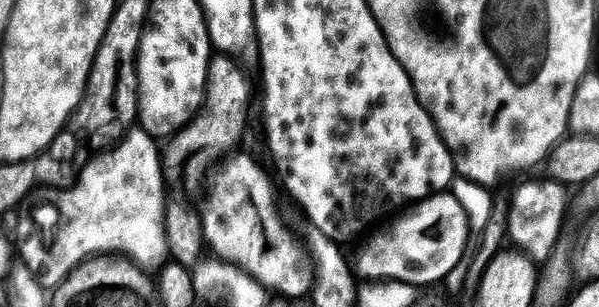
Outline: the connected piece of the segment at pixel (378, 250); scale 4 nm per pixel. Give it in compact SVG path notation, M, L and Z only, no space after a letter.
M435 193L403 214L398 216L400 219L388 231L376 230L374 232L376 235L367 243L367 259L359 259L353 263L358 278L367 279L363 281L406 283L415 289L427 287L430 283L442 284L453 269L457 269L459 263L464 262L465 259L463 254L467 251L467 235L469 236L465 209L461 207L453 194Z

